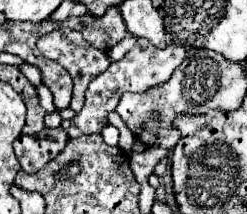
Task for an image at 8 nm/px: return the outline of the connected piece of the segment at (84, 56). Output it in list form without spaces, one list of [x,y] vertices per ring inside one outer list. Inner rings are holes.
[[[58,28],[46,36],[40,36],[38,50],[42,52],[42,56],[60,62],[70,72],[70,76],[74,80],[74,94],[72,94],[72,102],[70,102],[72,110],[80,110],[84,106],[84,92],[86,92],[90,80],[110,66],[110,56],[106,52],[94,48],[92,44],[88,44],[84,40],[84,36],[80,32],[74,32],[72,28]]]

